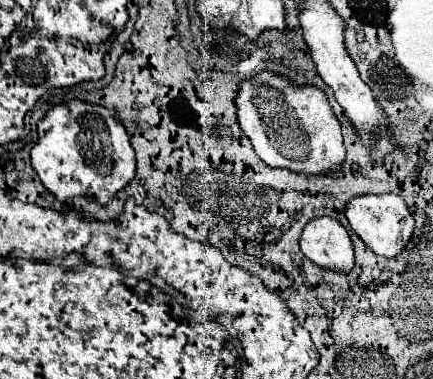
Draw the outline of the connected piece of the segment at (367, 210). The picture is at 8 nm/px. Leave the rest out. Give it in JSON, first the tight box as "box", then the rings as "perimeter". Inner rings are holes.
{"box":[345,194,415,258],"perimeter":[[[363,194],[363,196],[355,196],[351,198],[351,202],[347,202],[345,206],[345,216],[349,220],[349,226],[353,228],[353,232],[359,234],[359,238],[379,256],[385,258],[393,258],[397,254],[401,254],[403,246],[407,244],[415,220],[409,214],[409,208],[405,204],[405,200],[397,194]]]}

